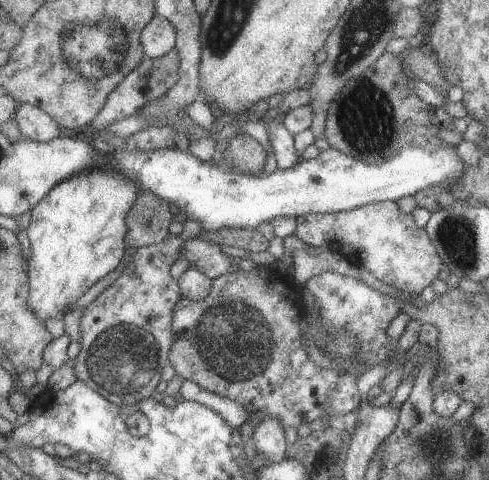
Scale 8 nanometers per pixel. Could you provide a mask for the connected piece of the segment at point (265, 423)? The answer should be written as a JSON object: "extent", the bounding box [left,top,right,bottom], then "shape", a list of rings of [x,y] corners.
{"extent":[252,416,287,463],"shape":[[[264,416],[252,436],[257,454],[265,457],[268,463],[280,462],[287,448],[284,436],[284,428],[276,416]]]}

